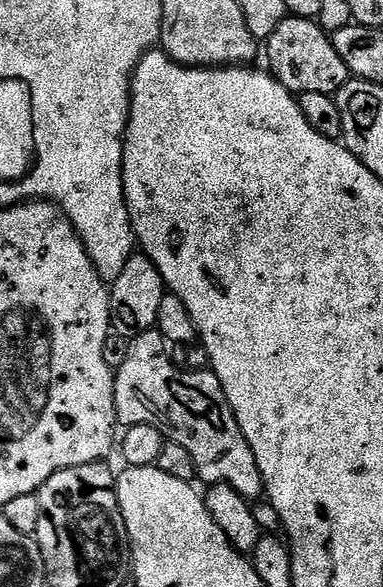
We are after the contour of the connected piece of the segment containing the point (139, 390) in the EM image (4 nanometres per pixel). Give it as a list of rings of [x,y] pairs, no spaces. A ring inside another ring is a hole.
[[[158,329],[142,333],[137,339],[127,344],[128,352],[124,355],[120,367],[115,368],[116,388],[114,389],[114,401],[116,402],[116,418],[124,427],[134,425],[154,425],[164,434],[169,443],[182,445],[190,457],[193,458],[194,469],[200,479],[205,479],[205,484],[221,483],[230,485],[241,497],[249,501],[256,501],[264,495],[264,482],[258,473],[258,465],[254,461],[254,453],[222,393],[222,385],[218,377],[211,369],[189,370],[178,368],[172,364],[168,356],[169,344],[164,334]]]

